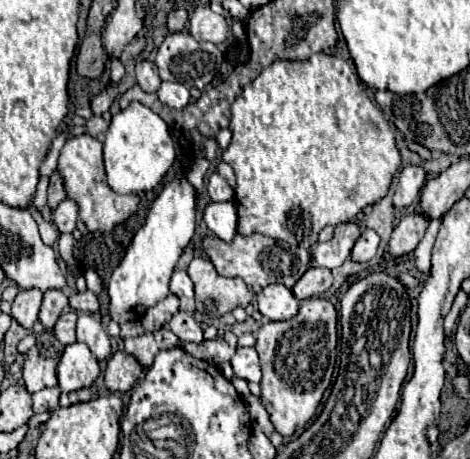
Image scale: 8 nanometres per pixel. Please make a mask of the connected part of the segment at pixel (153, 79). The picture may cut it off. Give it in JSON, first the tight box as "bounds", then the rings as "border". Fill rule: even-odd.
{"bounds":[136,60,162,92],"border":[[[148,60],[136,62],[136,82],[144,92],[156,92],[162,84],[156,64],[148,62]]]}

